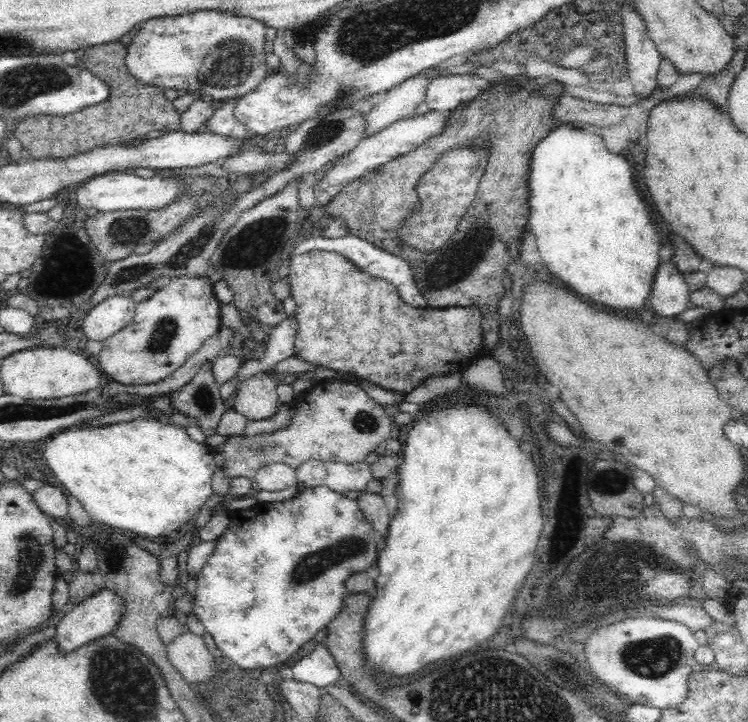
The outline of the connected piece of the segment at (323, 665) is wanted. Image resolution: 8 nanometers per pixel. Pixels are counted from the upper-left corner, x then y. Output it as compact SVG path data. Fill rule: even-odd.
M325 644L317 645L312 652L295 662L291 670L294 679L312 683L321 690L328 684L337 684L341 675L337 662Z

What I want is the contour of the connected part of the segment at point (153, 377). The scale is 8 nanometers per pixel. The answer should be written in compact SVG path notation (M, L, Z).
M173 275L169 284L158 289L147 299L137 303L135 317L120 332L101 341L101 351L96 355L100 368L112 381L123 385L151 385L170 376L175 370L186 364L186 361L222 326L220 321L221 303L213 293L213 283L206 275Z

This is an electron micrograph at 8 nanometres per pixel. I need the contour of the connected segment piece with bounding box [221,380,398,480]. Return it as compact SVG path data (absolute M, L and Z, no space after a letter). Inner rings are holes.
M351 380L315 381L308 392L296 395L294 418L290 420L290 426L286 430L278 430L274 434L262 434L254 438L238 438L236 435L228 438L223 445L224 464L221 468L226 477L231 480L237 477L254 480L260 468L273 463L283 463L294 470L312 459L318 462L352 464L365 461L371 452L376 451L379 444L392 438L397 432L392 419L382 410L382 405L376 404L364 389Z

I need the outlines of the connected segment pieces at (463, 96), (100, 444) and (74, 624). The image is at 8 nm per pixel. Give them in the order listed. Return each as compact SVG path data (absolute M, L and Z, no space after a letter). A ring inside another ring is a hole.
M470 73L441 76L428 84L424 104L428 106L428 111L448 114L458 105L476 99L486 86L486 79Z
M144 417L103 426L85 427L80 424L70 427L47 439L44 451L52 473L80 502L92 521L148 538L171 536L191 526L194 516L213 494L211 482L218 469L214 462L215 451L205 443L191 440L186 429Z
M106 588L96 592L94 596L82 600L80 604L74 605L68 614L59 614L56 617L56 634L58 634L59 646L64 651L73 650L92 639L100 638L102 635L111 634L118 626L121 612L124 612L125 602L114 591Z

